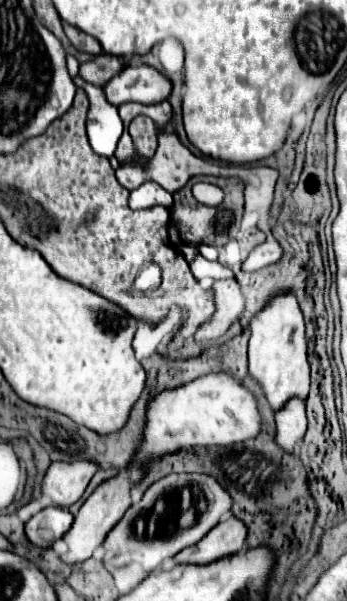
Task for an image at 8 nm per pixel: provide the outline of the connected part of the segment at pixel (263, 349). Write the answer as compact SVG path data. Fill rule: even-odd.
M292 294L276 296L266 310L254 316L250 322L250 348L248 348L248 376L262 388L270 408L282 410L288 400L308 396L310 366L306 360L304 318L300 306Z

